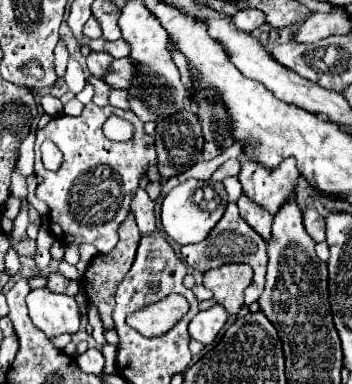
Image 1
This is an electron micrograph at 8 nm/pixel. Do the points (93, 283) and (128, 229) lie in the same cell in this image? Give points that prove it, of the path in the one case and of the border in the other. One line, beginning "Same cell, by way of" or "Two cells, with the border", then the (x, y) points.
Same cell, by way of (122, 259)

